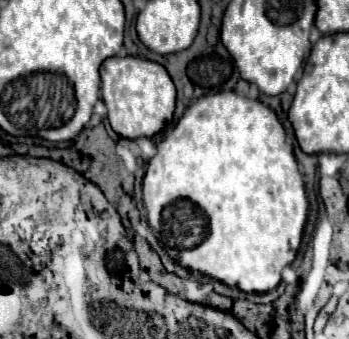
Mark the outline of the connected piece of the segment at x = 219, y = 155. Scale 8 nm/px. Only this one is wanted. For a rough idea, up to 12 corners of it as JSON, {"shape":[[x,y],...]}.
{"shape":[[199,98],[143,178],[175,262],[257,294],[309,202],[263,102]]}

